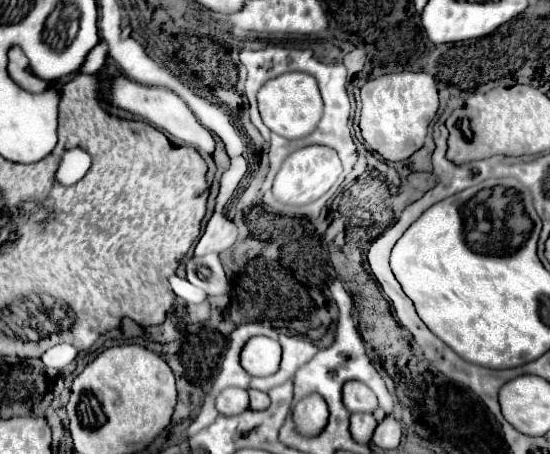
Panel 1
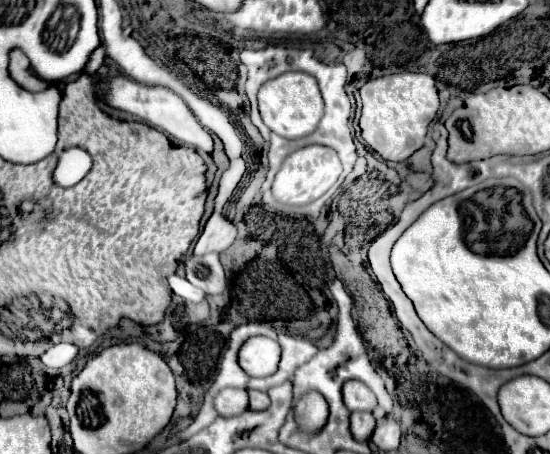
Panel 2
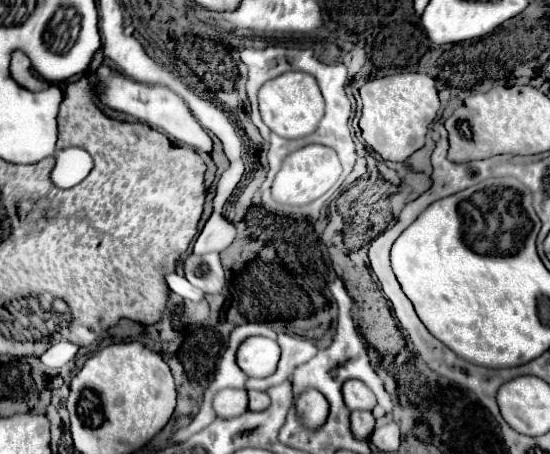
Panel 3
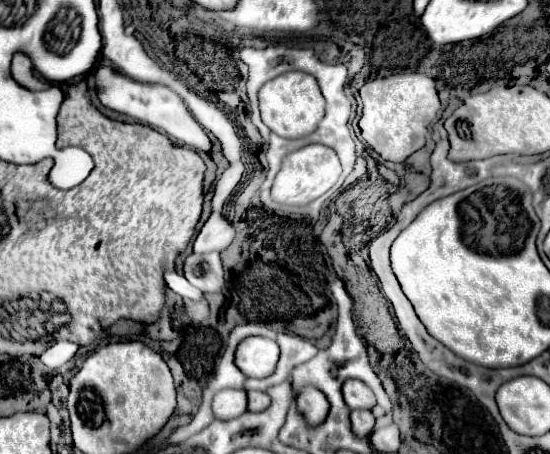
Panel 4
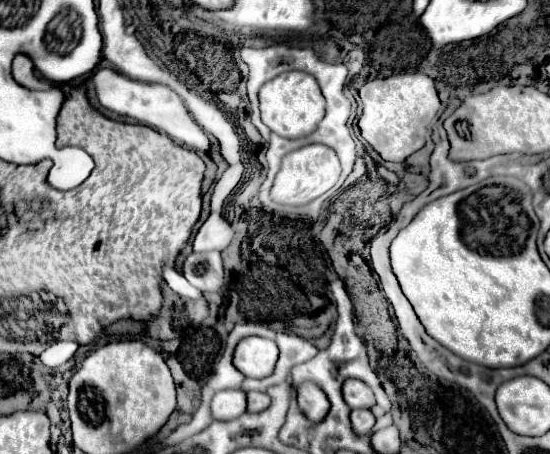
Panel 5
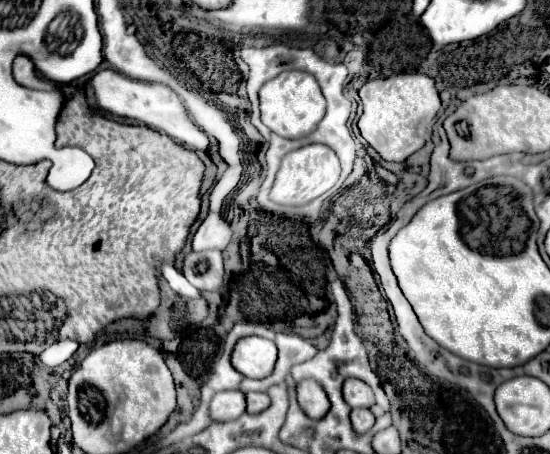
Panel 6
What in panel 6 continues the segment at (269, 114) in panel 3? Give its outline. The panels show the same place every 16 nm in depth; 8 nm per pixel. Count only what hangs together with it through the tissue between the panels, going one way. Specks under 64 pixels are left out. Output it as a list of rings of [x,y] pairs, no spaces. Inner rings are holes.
[[[288,70],[260,88],[260,118],[274,134],[282,138],[308,136],[324,118],[324,112],[326,112],[326,100],[322,96],[316,78],[308,72]]]

